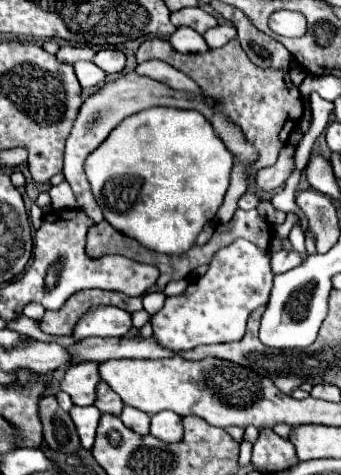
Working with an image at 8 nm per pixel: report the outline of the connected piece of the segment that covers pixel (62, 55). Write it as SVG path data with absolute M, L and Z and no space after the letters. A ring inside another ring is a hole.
M62 44L60 50L56 52L56 60L66 62L66 64L76 64L78 60L92 60L94 54L96 52L92 48L76 48L70 44Z

